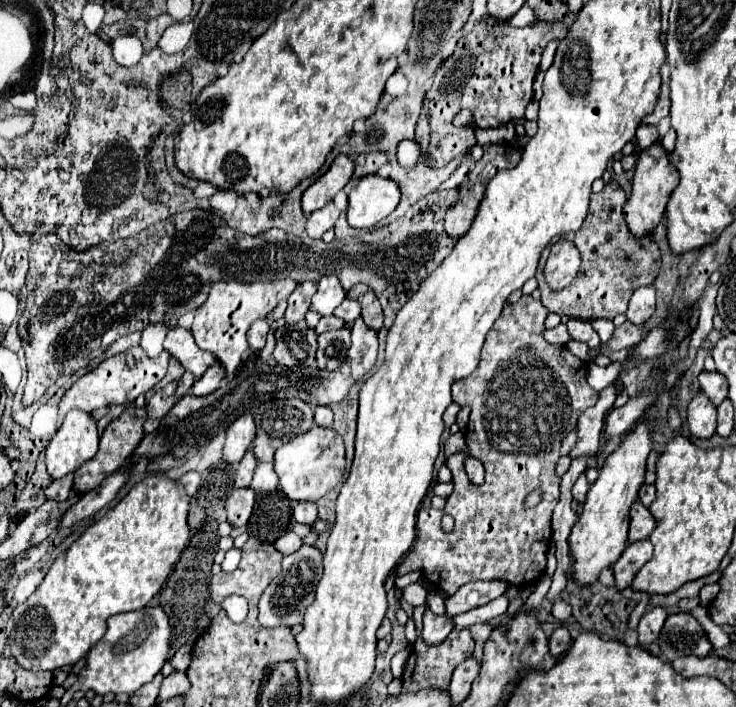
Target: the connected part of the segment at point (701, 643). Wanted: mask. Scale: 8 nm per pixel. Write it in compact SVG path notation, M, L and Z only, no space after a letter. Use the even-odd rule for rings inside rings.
M677 612L671 614L659 634L659 648L661 654L673 662L679 656L707 656L713 646L707 640L705 632L701 630L699 622L689 612Z

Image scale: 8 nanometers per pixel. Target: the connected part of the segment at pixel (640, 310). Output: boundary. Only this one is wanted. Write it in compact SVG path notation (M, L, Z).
M655 286L637 288L629 300L627 320L633 324L643 324L655 312Z

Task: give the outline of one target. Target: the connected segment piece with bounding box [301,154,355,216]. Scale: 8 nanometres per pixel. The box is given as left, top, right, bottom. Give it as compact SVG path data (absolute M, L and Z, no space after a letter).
M339 154L331 168L319 176L305 192L301 198L301 206L303 206L303 214L309 216L313 210L323 208L327 202L333 200L333 196L345 188L345 184L351 180L353 176L353 160L345 154Z

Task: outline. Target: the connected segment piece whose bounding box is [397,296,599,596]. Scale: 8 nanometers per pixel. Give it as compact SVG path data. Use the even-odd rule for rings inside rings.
M521 296L517 304L507 304L501 318L493 324L481 350L481 362L477 370L453 384L453 402L469 406L471 416L467 424L467 452L451 454L445 464L453 474L453 494L447 498L443 510L421 507L417 514L417 540L409 554L397 568L397 574L409 574L413 570L423 572L425 580L441 588L445 594L455 594L463 584L475 580L499 580L507 586L533 586L545 572L545 556L551 546L551 514L559 502L561 478L555 472L559 460L559 448L563 438L575 430L577 416L593 406L599 398L587 384L587 362L567 350L567 346L549 344L543 338L547 308L533 296ZM475 456L485 466L485 484L469 484L463 468L463 460ZM533 490L541 490L541 502L533 508L525 506L527 496ZM449 514L455 520L451 532L443 532L441 518Z

